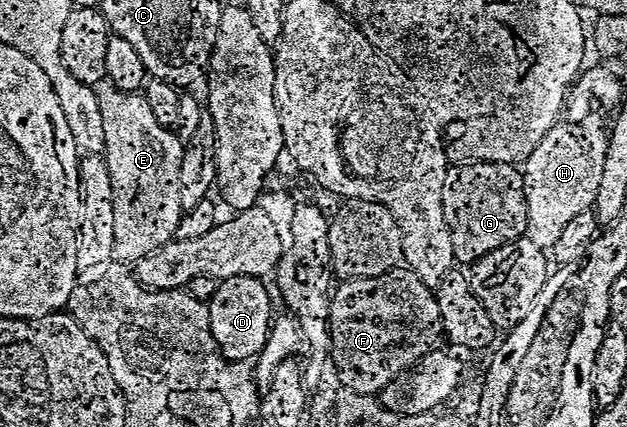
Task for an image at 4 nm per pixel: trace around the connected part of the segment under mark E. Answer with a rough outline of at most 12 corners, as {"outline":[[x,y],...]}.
{"outline":[[94,86],[116,207],[114,256],[178,236],[184,143],[142,93]]}

